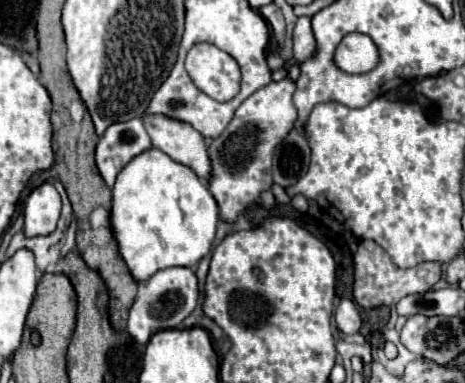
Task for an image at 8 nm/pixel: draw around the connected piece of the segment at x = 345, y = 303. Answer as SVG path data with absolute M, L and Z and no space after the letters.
M342 299L342 301L340 301L340 305L338 305L336 311L334 311L334 319L336 319L338 329L340 329L342 333L346 333L346 335L358 333L360 323L362 323L362 321L360 321L360 313L358 313L354 301L350 301L350 299Z

